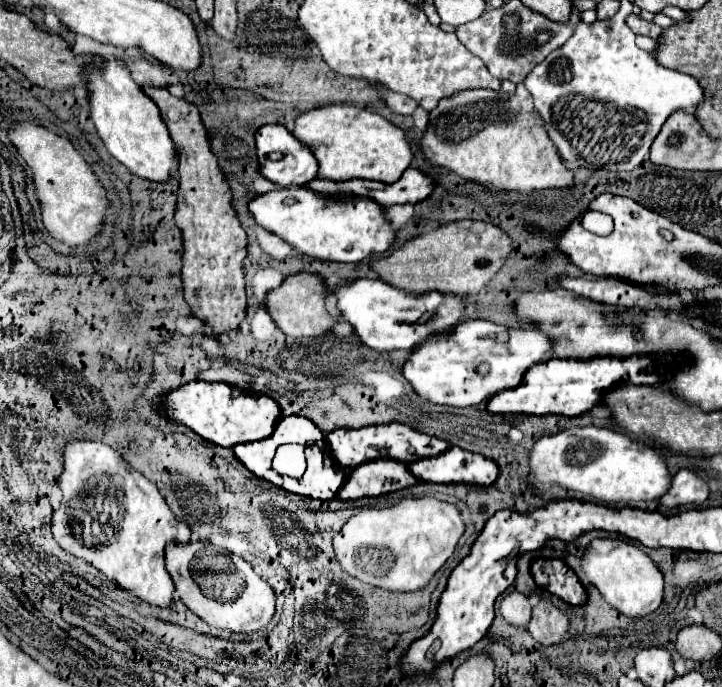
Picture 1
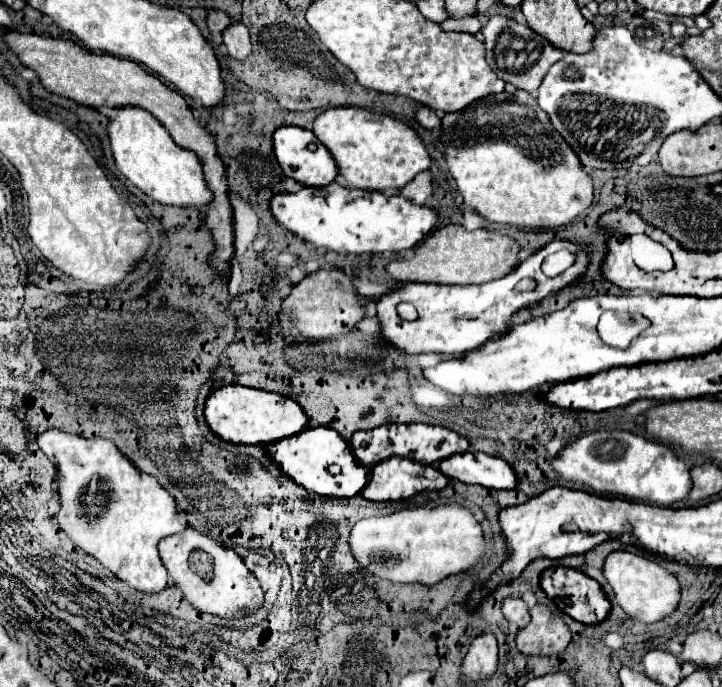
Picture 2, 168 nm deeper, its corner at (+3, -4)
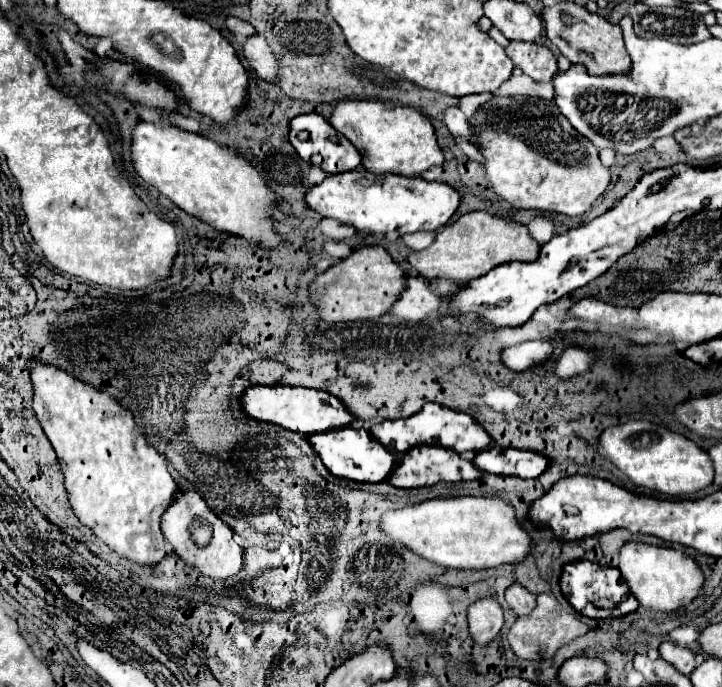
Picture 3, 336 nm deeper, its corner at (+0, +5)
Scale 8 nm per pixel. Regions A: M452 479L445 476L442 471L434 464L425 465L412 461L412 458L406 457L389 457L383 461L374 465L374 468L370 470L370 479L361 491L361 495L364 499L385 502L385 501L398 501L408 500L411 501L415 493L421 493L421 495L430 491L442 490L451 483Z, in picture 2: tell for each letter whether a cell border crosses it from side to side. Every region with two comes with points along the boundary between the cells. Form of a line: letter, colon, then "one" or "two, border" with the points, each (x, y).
A: one

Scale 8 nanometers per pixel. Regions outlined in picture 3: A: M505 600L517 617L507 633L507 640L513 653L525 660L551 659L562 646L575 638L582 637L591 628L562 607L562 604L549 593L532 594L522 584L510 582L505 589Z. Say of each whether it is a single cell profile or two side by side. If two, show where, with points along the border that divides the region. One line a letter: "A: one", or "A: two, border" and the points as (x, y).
A: two, border (537, 595), (536, 605), (533, 610), (517, 617)

